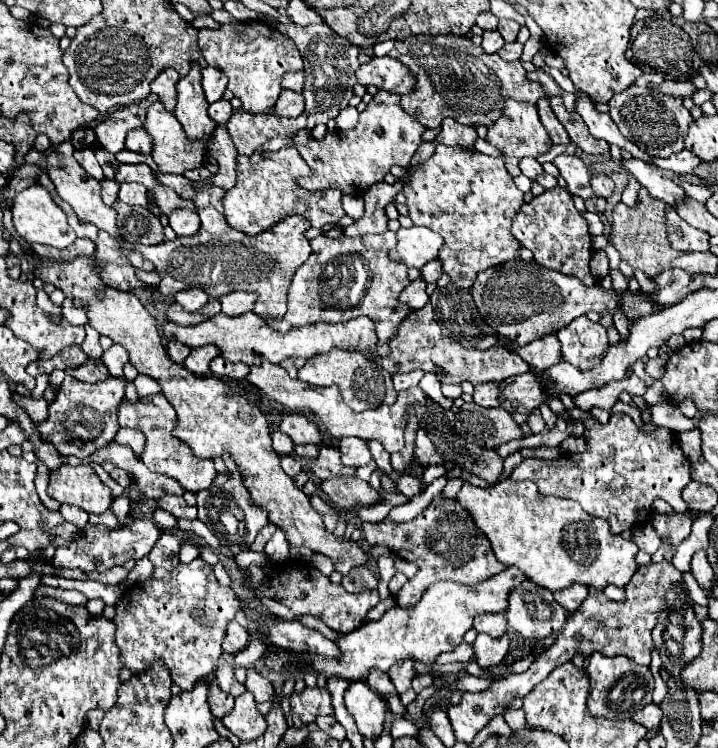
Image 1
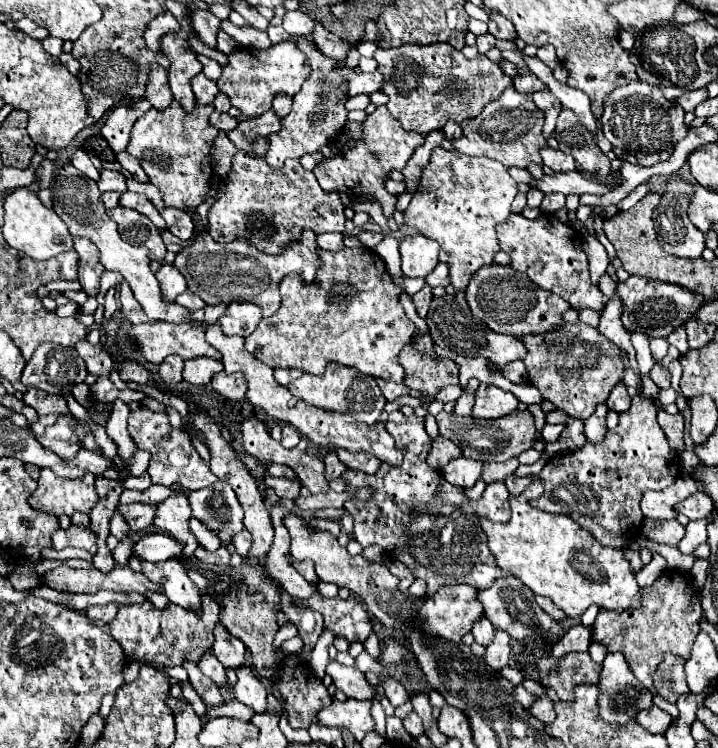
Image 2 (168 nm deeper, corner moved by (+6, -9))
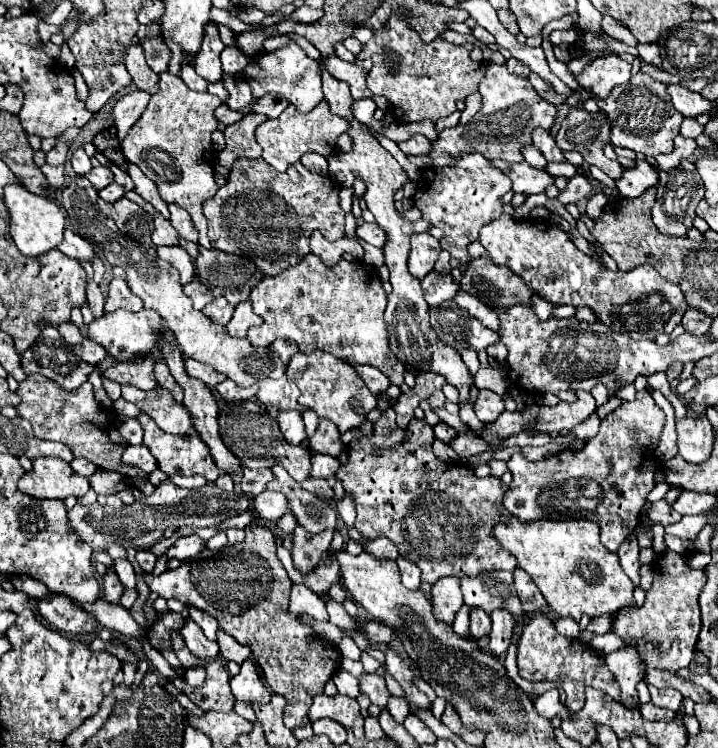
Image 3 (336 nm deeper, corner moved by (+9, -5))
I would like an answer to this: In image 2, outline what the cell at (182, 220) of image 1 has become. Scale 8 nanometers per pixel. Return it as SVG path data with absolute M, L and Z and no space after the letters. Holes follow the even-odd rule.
M166 207L160 211L160 215L164 217L170 233L176 235L180 241L188 241L194 235L194 223L190 221L190 215L186 211Z

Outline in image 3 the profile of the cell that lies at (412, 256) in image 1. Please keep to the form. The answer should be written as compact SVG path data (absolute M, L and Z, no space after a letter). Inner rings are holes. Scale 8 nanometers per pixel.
M415 233L411 237L411 253L409 253L409 271L423 279L435 265L437 257L441 253L439 241L431 237L429 233Z

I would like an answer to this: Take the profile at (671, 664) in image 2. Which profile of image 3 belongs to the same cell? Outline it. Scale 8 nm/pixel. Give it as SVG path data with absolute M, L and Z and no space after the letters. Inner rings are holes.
M649 687L651 691L651 701L657 705L657 707L665 707L665 709L671 709L671 711L677 711L681 701L683 701L683 695L675 689L655 689L655 687Z

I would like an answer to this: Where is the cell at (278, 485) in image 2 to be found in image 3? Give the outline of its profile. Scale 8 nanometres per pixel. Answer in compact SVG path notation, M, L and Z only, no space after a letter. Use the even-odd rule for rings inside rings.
M243 469L243 483L241 489L243 493L259 495L265 491L265 485L273 479L271 469Z

